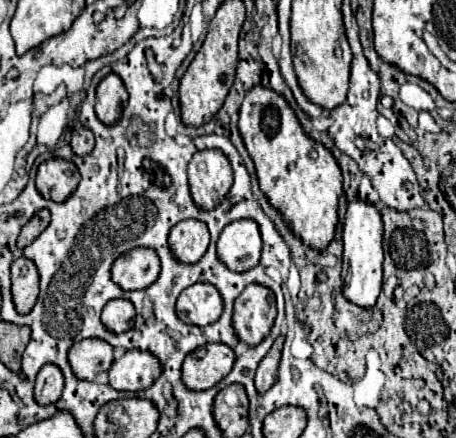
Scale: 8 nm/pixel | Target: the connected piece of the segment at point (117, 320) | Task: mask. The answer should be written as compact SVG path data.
M127 298L109 300L101 314L105 326L109 326L109 330L113 330L115 334L129 330L129 326L133 326L133 318L135 318L135 306Z

